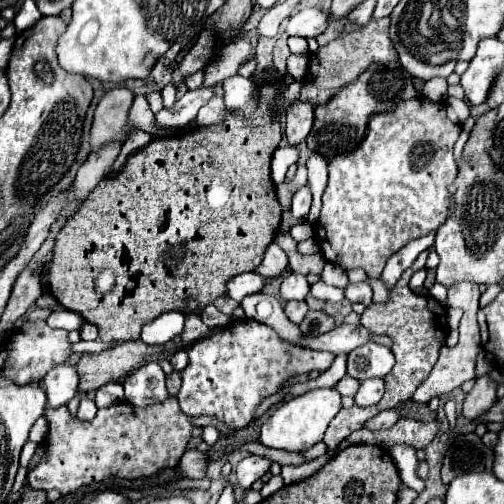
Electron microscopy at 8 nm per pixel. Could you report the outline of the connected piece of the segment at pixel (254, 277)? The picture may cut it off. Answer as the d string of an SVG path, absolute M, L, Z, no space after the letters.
M244 272L228 282L228 296L234 298L236 302L242 302L246 296L262 292L264 284L266 284L266 278L260 276L258 272Z

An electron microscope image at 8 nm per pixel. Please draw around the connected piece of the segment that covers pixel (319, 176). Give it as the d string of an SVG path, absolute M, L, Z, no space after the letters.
M312 154L310 160L306 162L306 168L308 168L308 174L310 174L310 192L312 192L312 208L310 208L310 214L308 214L308 222L314 224L320 216L320 198L322 198L322 192L326 188L326 180L328 180L328 170L326 170L326 160L320 156L320 154Z

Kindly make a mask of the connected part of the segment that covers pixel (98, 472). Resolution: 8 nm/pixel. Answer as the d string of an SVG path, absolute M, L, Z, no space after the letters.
M168 396L164 402L152 404L152 406L134 406L130 402L112 404L108 408L100 408L96 418L92 422L82 422L78 418L72 418L66 406L60 406L58 410L46 410L46 420L50 426L48 438L46 438L46 454L42 456L40 464L36 464L28 472L28 484L36 490L58 490L62 496L76 492L82 486L102 482L106 478L148 478L164 468L174 468L182 454L186 452L186 446L192 438L194 424L190 422L190 416L182 414L178 400L174 396Z

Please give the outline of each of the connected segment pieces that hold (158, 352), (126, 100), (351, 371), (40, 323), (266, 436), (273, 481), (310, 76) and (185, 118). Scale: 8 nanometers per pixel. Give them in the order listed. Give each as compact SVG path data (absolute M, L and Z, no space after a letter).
M142 340L122 342L114 350L102 354L82 354L76 364L80 392L96 392L108 382L124 382L132 370L138 370L142 362L168 356L168 346L148 346Z
M114 88L102 96L94 112L92 138L90 138L92 150L98 150L102 144L114 140L124 130L132 100L134 94L128 88Z
M368 342L366 346L360 346L358 350L348 354L348 376L356 380L366 380L374 376L386 376L390 368L394 366L394 354L390 348L378 344L378 342Z
M26 320L20 328L14 328L2 348L8 352L4 366L2 366L2 376L12 380L18 386L30 384L30 382L40 382L54 366L62 366L68 362L68 358L74 354L72 352L72 342L68 340L68 332L60 328L50 328L44 320Z
M320 388L314 392L306 392L298 398L292 398L284 402L280 408L276 408L276 412L262 424L260 444L288 452L306 452L324 438L324 432L334 414L338 414L338 410L340 410L340 394L336 388Z
M278 474L278 476L272 476L272 478L264 484L264 488L260 490L262 498L268 498L268 496L270 496L270 494L274 494L276 490L280 490L280 488L282 488L282 484L284 484L284 482L282 482L282 476L280 476L280 474Z
M388 18L372 20L370 24L348 32L342 38L332 40L330 44L318 48L316 54L310 54L310 64L308 72L302 78L302 90L300 90L300 100L310 102L314 108L320 104L326 104L330 98L334 98L344 86L352 84L358 80L362 70L366 70L370 64L386 64L398 60L398 54L388 38Z
M206 86L206 88L198 88L198 90L190 90L186 92L174 106L174 110L160 110L156 114L156 122L160 126L176 126L176 128L184 128L188 126L188 122L192 122L196 118L196 112L212 98L216 96L216 86Z

